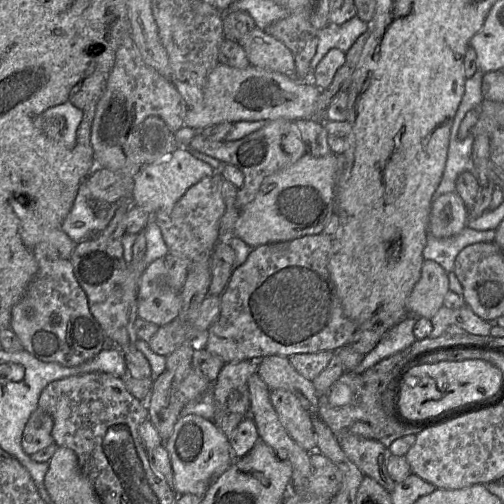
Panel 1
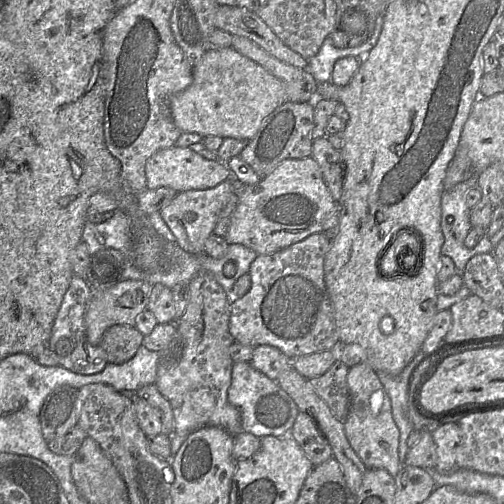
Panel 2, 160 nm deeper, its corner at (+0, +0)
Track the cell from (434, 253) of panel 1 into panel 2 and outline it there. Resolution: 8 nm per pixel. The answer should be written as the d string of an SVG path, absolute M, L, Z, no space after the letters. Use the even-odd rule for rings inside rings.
M476 175L450 190L445 190L441 200L441 229L444 235L441 254L454 261L457 273L464 272L473 256L493 252L494 248L487 235L474 248L465 245L465 239L472 228L471 209L467 206L466 195L470 188L476 186Z

